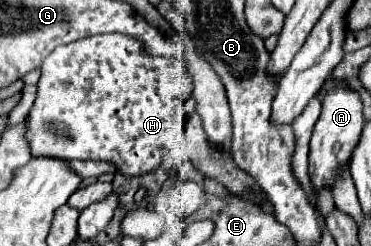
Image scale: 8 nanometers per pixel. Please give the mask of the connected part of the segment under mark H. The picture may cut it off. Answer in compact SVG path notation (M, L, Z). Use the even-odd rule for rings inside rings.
M99 34L55 48L41 66L37 98L29 112L29 144L33 156L59 156L63 160L111 160L127 176L155 170L173 146L173 134L183 128L187 114L181 104L191 94L191 80L169 58L143 56L141 44L129 36Z

